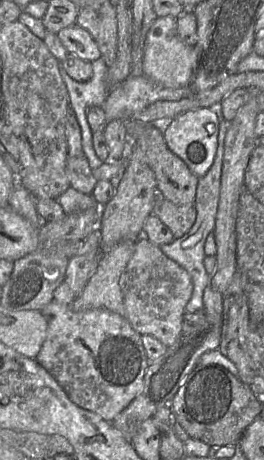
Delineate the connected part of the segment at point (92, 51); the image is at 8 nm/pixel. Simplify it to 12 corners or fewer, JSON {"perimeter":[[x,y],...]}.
{"perimeter":[[76,23],[56,34],[70,54],[90,62],[101,57],[95,39]]}

